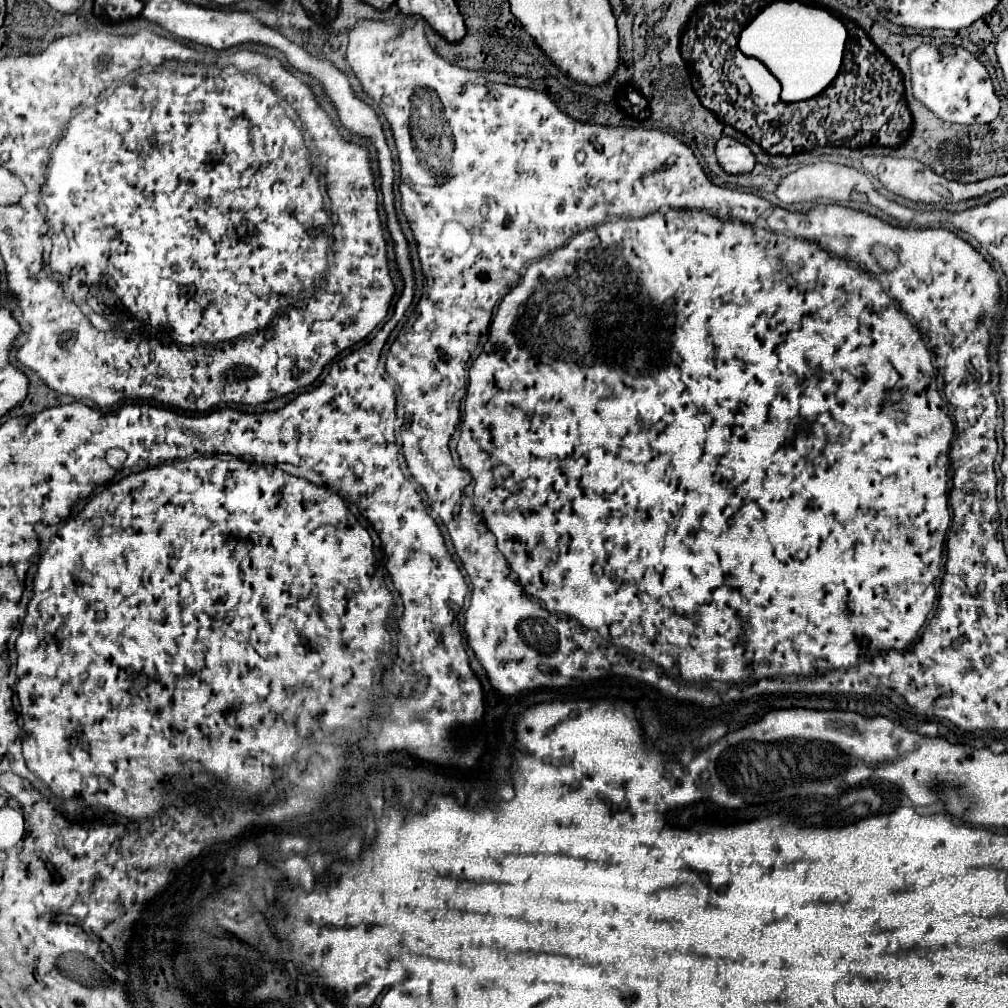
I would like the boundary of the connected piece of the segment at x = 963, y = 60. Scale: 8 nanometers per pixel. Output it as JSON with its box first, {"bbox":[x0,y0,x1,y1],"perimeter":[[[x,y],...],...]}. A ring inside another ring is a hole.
{"bbox":[909,45,999,125],"perimeter":[[[919,45],[909,55],[913,95],[939,119],[949,123],[973,125],[989,123],[999,113],[999,101],[989,81],[987,69],[965,47],[955,45]]]}

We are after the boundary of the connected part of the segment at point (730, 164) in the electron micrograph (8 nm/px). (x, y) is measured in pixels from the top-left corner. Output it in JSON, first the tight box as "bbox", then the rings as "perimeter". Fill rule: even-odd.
{"bbox":[715,137,755,175],"perimeter":[[[721,137],[715,145],[715,153],[719,159],[719,165],[733,175],[749,173],[755,167],[755,155],[749,147],[739,143],[733,137]]]}

